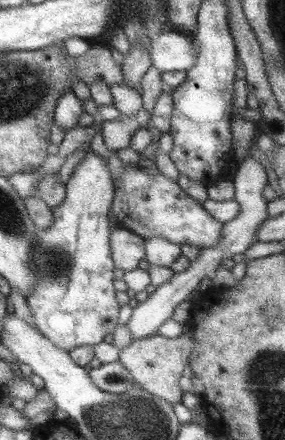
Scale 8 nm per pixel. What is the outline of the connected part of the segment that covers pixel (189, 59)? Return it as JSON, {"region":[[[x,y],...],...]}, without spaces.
{"region":[[[166,29],[150,41],[149,56],[151,65],[154,65],[160,73],[187,72],[196,61],[198,47],[192,36]]]}

